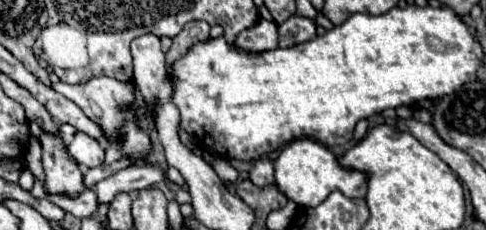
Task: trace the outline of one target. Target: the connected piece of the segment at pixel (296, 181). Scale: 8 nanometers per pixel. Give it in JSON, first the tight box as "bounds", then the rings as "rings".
{"bounds":[275,139,367,207],"rings":[[[297,139],[289,143],[279,157],[275,159],[275,185],[287,199],[295,201],[301,207],[317,207],[323,203],[333,191],[341,191],[345,197],[365,197],[367,179],[359,171],[343,169],[335,155],[321,143],[313,139]]]}

